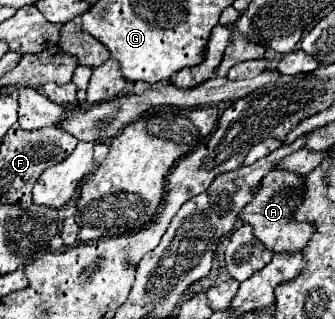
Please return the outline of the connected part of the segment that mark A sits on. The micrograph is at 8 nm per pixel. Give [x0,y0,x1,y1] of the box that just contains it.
[240,169,316,253]

